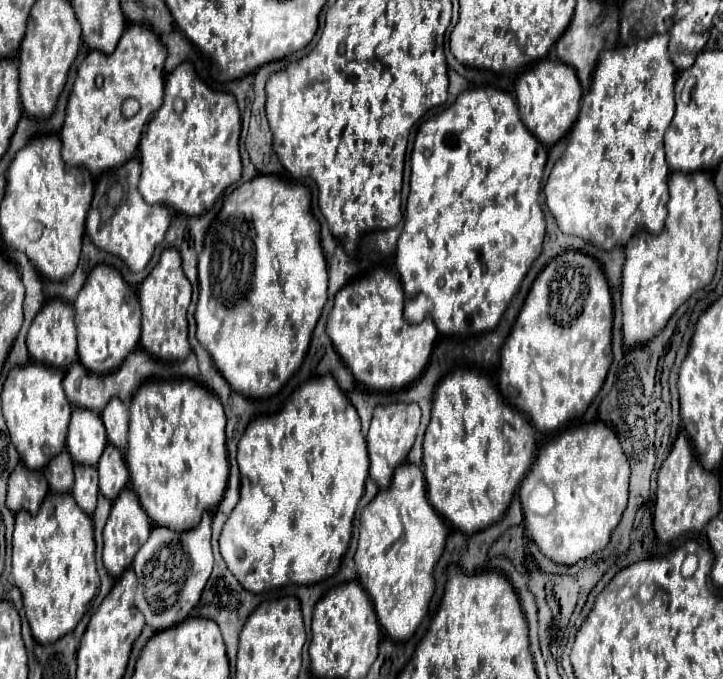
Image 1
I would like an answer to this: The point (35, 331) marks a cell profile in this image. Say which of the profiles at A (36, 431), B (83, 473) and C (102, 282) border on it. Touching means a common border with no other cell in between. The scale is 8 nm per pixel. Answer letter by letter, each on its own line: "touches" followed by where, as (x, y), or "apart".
A: touches (47, 365)
B: apart
C: touches (76, 331)

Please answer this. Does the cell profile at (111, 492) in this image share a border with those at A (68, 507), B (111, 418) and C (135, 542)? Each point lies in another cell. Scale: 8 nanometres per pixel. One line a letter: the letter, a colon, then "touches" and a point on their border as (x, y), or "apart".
A: apart
B: touches (116, 445)
C: touches (119, 493)

